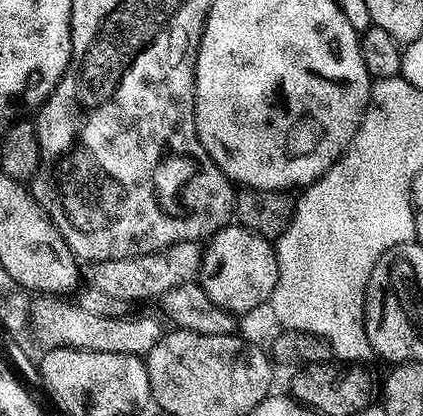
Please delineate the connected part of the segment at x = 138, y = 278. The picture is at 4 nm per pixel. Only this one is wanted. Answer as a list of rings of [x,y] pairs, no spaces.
[[[199,241],[179,242],[142,256],[94,262],[87,267],[86,282],[89,287],[112,298],[113,303],[144,302],[147,298],[155,299],[165,294],[178,284],[193,281],[199,275],[204,252],[205,247]]]

